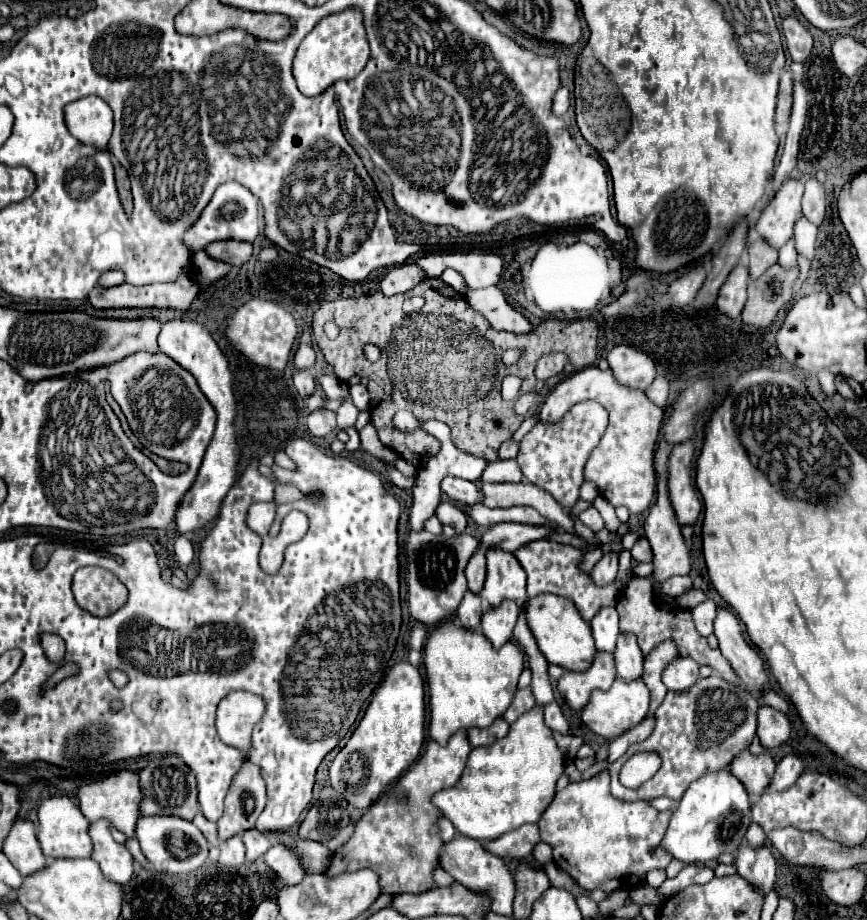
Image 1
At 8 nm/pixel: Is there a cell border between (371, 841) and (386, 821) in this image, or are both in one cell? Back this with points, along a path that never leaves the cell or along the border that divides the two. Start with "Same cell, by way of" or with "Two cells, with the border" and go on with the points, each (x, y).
Same cell, by way of (382, 832)

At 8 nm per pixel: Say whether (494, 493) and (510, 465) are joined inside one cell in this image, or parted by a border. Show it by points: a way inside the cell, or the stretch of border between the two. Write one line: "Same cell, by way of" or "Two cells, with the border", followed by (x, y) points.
Two cells, with the border (482, 482), (488, 484), (518, 484), (518, 482), (524, 480)

